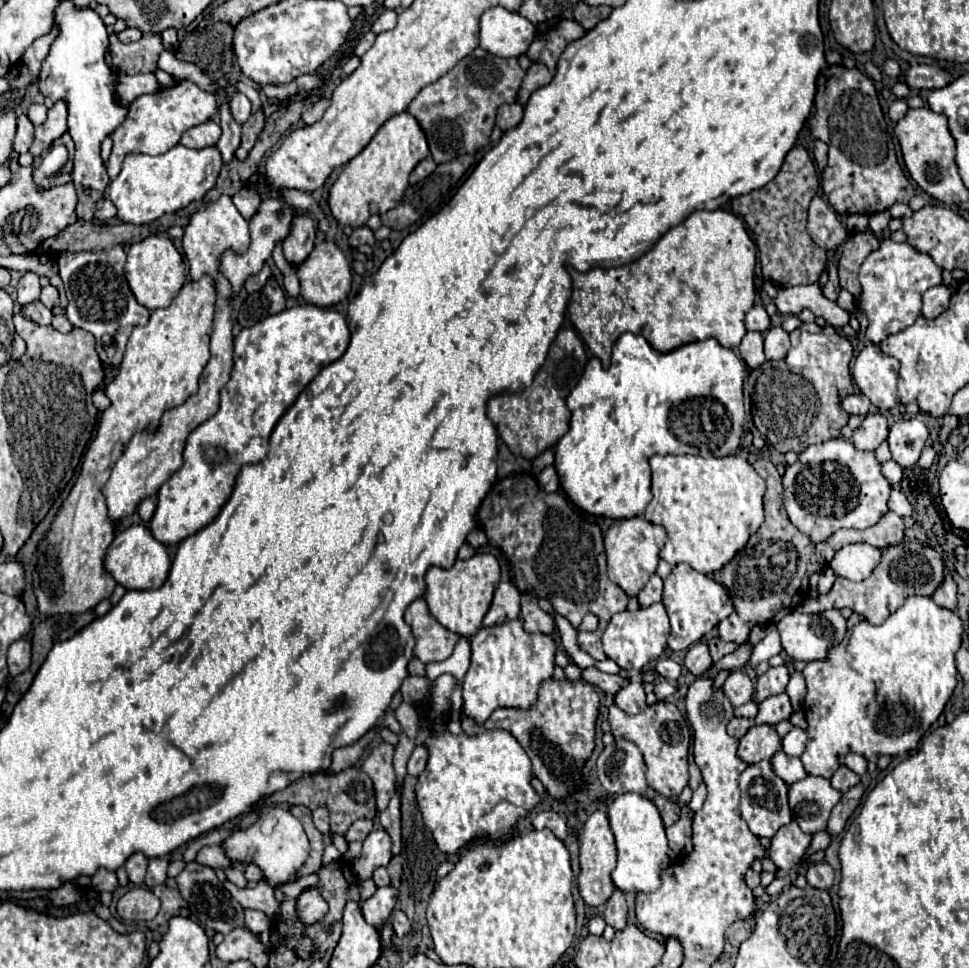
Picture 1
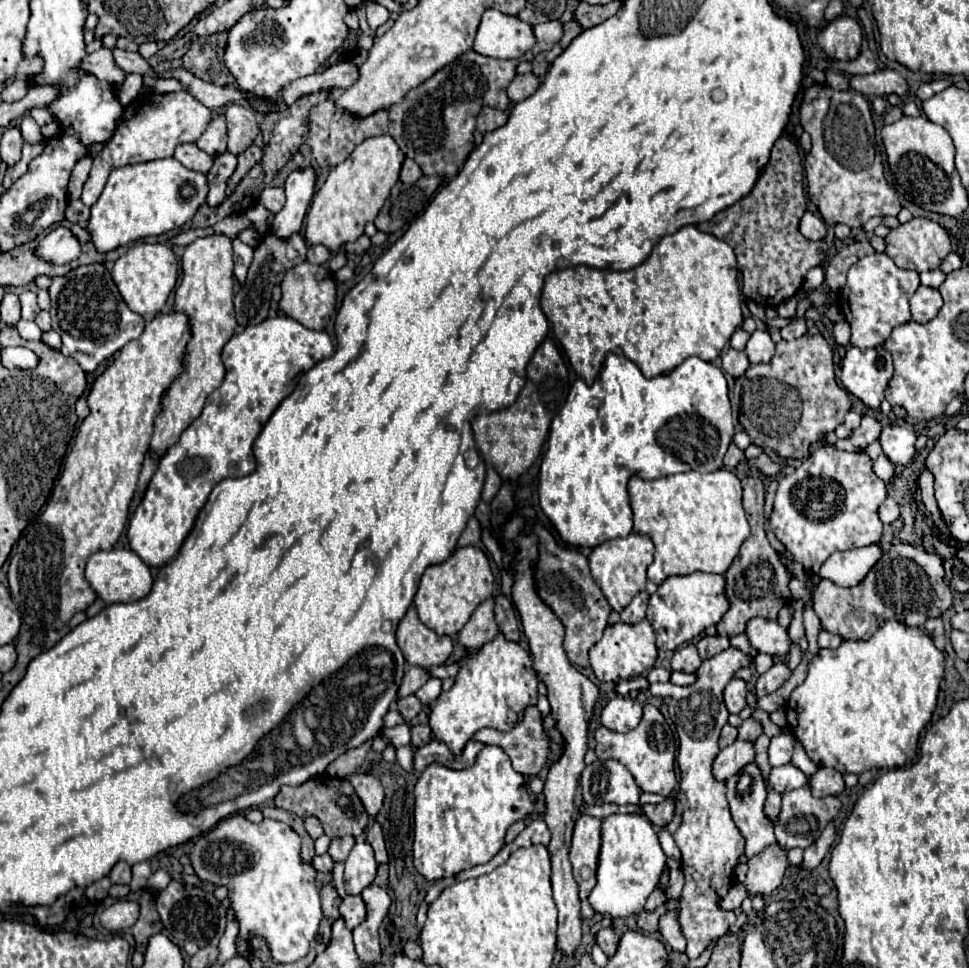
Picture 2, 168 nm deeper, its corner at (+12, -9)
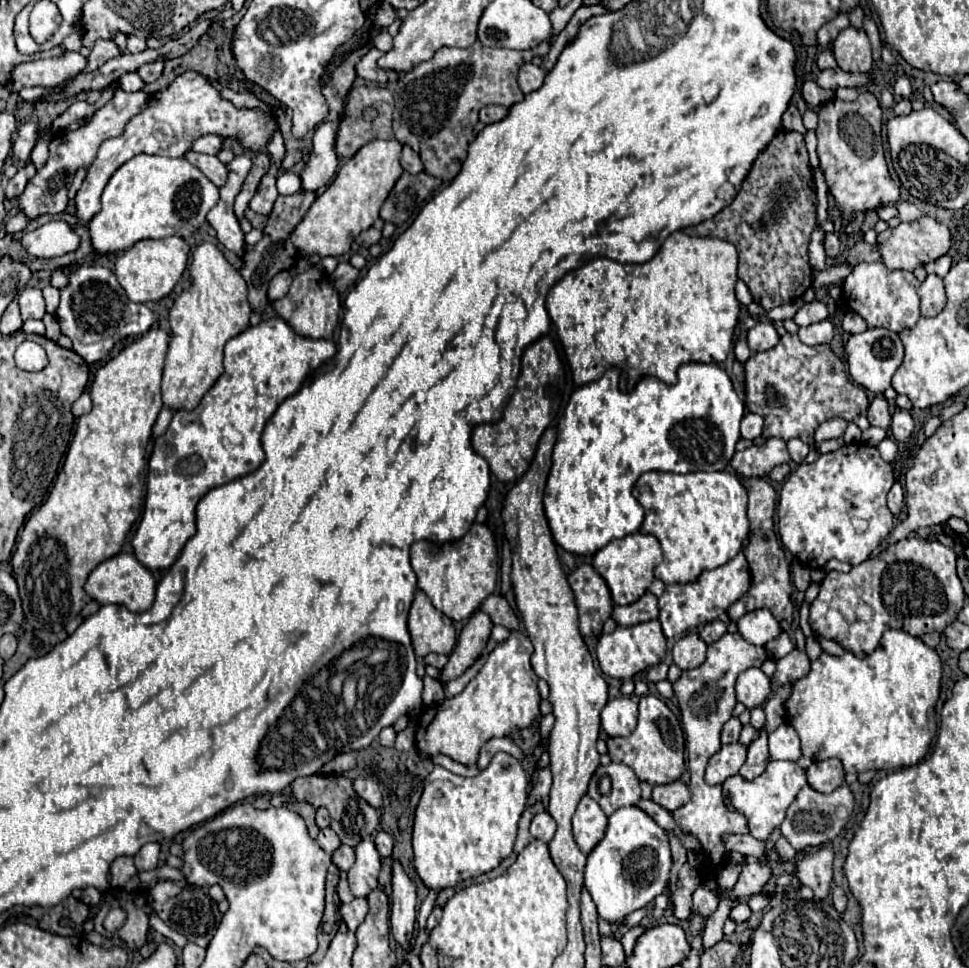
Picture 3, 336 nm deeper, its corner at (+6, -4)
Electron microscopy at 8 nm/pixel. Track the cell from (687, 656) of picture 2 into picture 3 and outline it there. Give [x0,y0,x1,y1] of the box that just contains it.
[673,632,707,670]

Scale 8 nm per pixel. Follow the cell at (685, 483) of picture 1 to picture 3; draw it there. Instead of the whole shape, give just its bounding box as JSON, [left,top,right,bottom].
[633,470,749,584]

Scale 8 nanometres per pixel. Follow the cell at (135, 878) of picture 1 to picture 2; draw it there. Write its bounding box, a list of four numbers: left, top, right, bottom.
[109,861,131,883]

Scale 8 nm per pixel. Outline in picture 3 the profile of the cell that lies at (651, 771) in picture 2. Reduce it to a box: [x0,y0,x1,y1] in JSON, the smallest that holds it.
[607,694,685,786]

